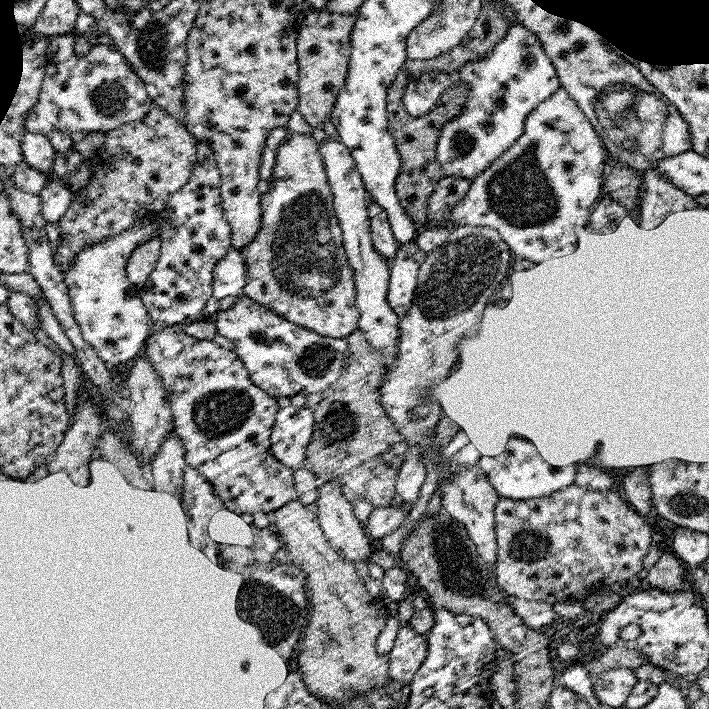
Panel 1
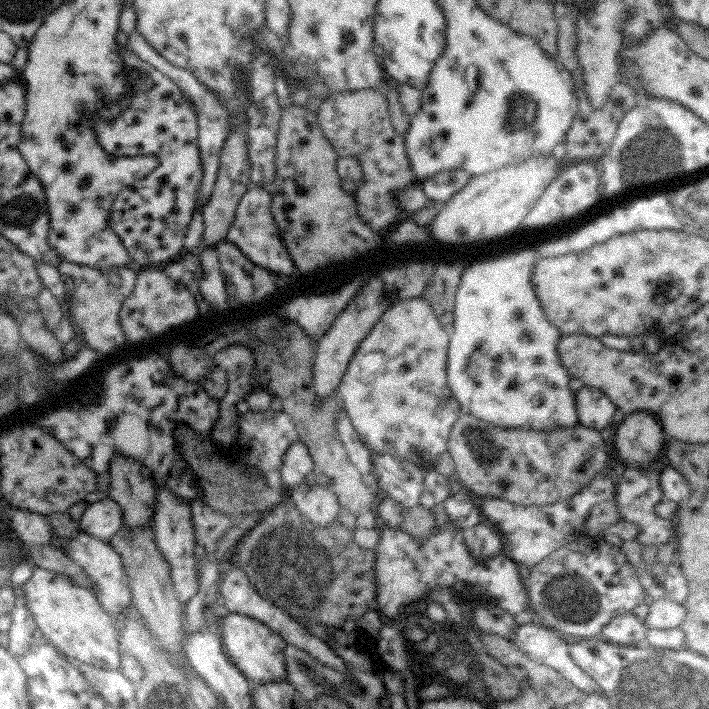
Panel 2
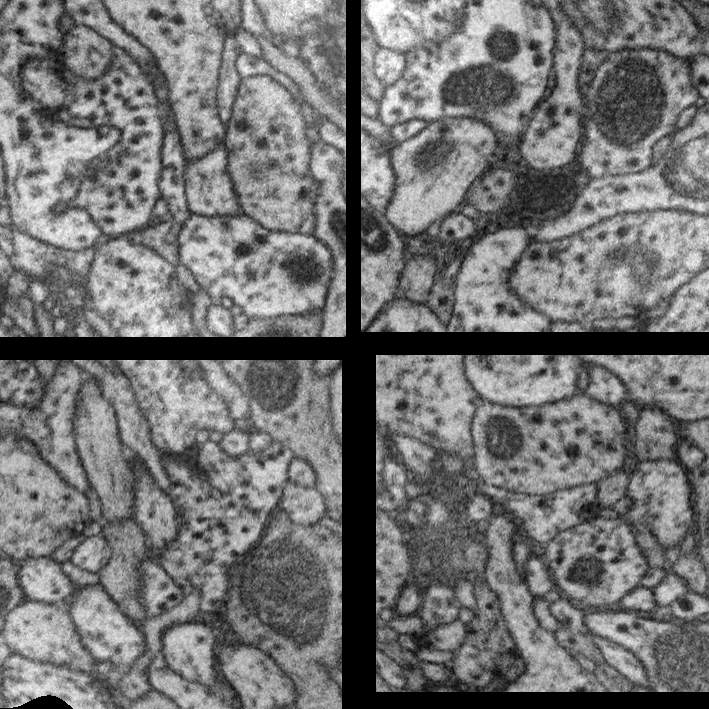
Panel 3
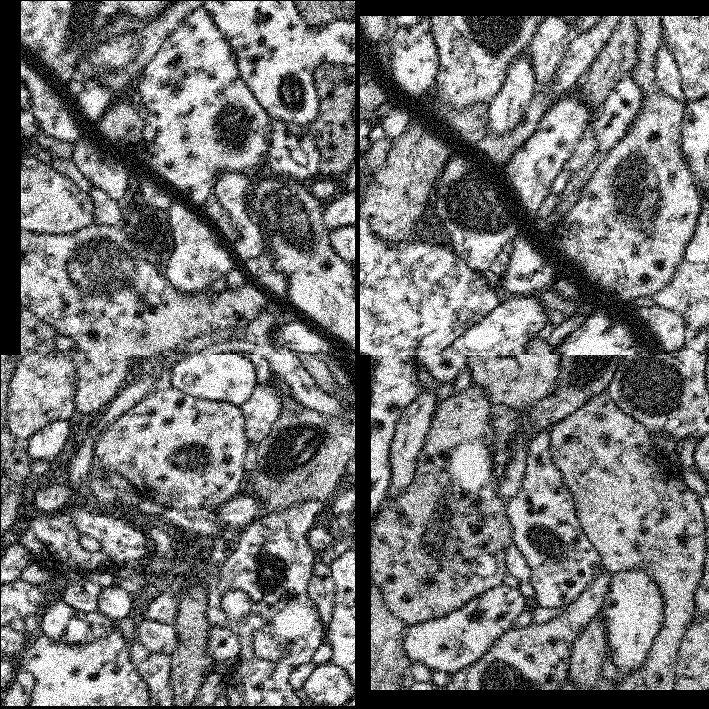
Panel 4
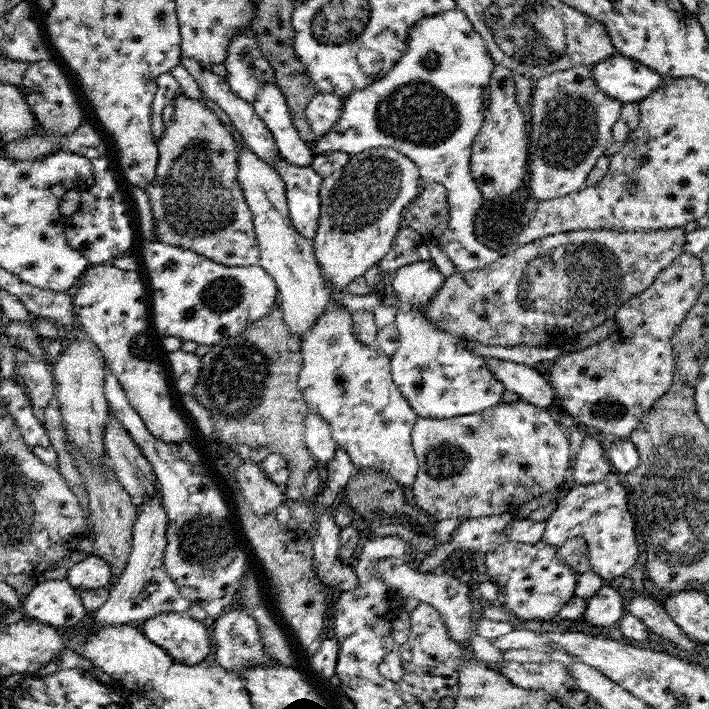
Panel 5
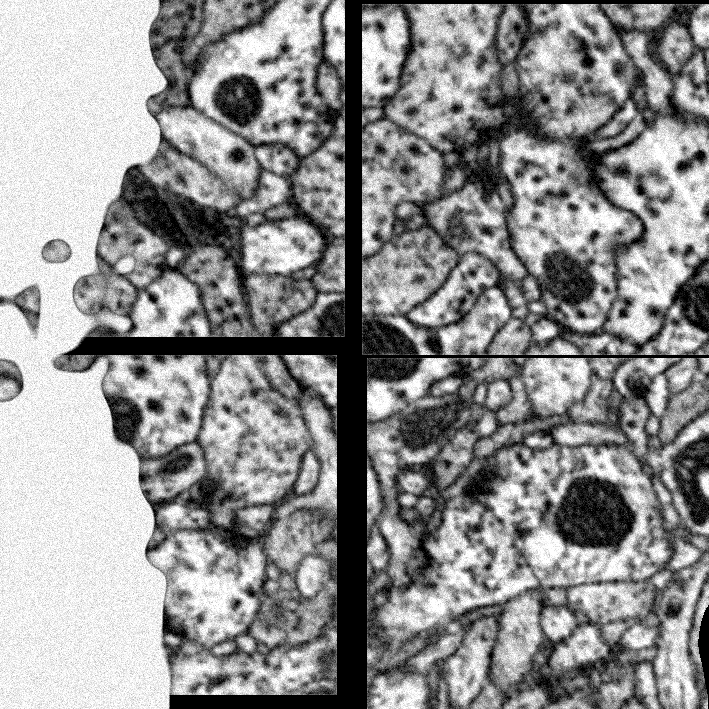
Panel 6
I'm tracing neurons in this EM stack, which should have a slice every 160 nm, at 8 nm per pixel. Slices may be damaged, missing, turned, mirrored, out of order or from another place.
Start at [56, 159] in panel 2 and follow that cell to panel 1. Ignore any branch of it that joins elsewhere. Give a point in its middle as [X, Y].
[114, 321]

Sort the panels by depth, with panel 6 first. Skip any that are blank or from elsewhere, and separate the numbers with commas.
6, 2, 3, 5, 1, 4

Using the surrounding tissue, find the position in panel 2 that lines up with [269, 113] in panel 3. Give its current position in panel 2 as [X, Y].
[308, 152]

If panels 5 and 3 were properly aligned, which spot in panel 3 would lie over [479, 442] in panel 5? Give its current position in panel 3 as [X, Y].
[542, 428]

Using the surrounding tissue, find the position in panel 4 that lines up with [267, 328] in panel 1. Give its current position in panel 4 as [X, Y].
[473, 611]

